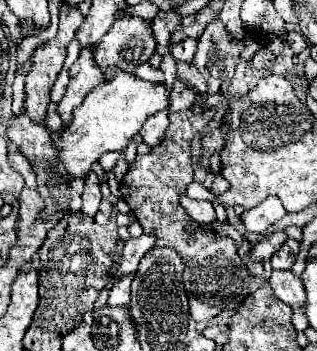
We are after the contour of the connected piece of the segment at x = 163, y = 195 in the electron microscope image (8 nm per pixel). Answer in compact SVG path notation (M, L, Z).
M182 110L170 114L170 126L166 130L166 140L152 148L148 154L138 156L120 182L120 192L124 202L130 206L136 220L142 224L144 234L154 234L158 246L174 246L182 258L184 270L184 290L190 304L190 316L196 322L208 322L222 312L236 310L250 294L250 274L242 258L238 256L236 242L220 232L194 230L188 232L190 218L180 206L180 196L186 194L188 184L194 180L190 142L212 122L216 110L204 110L194 114L192 110Z

